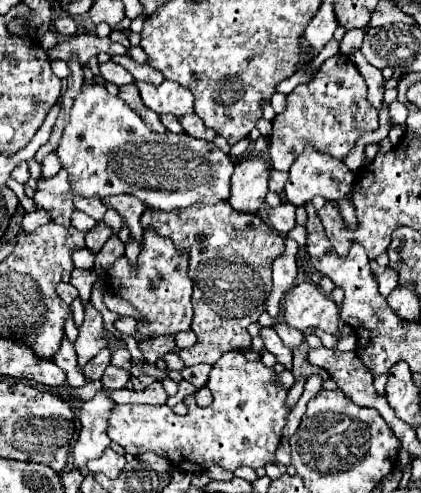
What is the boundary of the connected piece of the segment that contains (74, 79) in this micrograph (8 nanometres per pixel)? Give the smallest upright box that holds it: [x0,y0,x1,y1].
[36,55,84,163]

